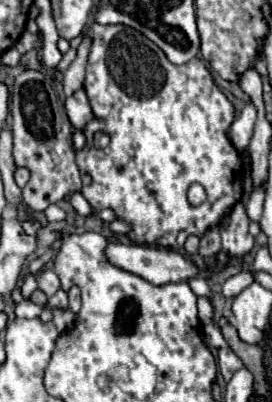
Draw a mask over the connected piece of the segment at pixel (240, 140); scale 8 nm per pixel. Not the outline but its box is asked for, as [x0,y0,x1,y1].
[230,101,256,151]

